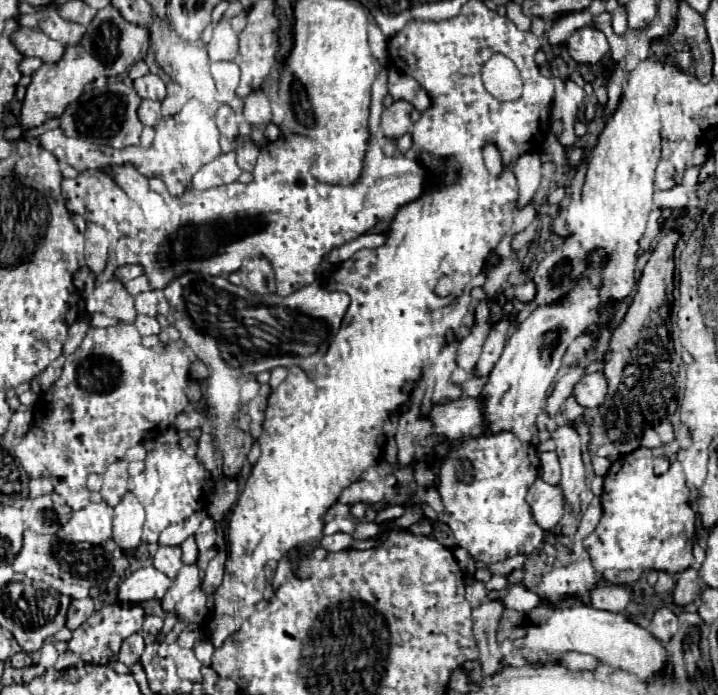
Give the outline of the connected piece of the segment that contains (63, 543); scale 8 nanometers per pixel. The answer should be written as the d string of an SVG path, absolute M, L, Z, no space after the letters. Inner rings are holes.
M100 501L88 503L84 509L74 511L72 519L64 527L60 527L60 531L56 531L54 535L34 533L26 529L20 555L16 555L10 567L16 573L24 573L30 567L34 567L46 571L48 575L60 577L68 583L80 583L86 587L102 583L112 575L112 559L116 551L116 543L112 539L112 517L114 509L104 501Z

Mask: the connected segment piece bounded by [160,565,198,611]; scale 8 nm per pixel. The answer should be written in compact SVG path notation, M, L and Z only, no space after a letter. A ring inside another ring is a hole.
M184 565L184 567L178 571L178 575L176 575L176 579L172 581L172 585L170 585L170 589L166 591L166 595L162 597L162 601L160 601L162 609L164 609L164 611L174 609L176 603L182 599L182 595L184 595L186 591L196 591L196 587L198 587L198 567L196 567L196 565Z

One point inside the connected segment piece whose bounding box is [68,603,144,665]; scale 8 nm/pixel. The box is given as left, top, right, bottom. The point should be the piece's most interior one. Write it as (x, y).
(102, 633)

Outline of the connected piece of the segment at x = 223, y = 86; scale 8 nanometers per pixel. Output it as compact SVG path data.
M232 61L210 63L210 75L216 85L216 101L230 105L238 113L242 105L242 101L234 93L238 85L238 67Z

